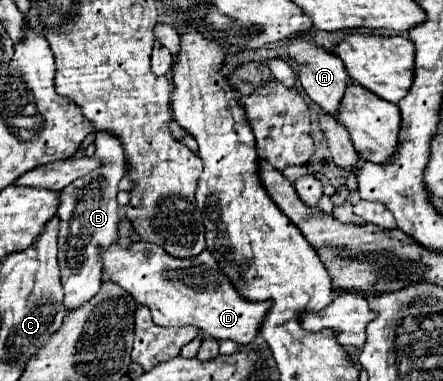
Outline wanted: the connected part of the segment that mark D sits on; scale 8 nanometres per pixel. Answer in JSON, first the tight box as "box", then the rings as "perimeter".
{"box":[99,243,271,345],"perimeter":[[[113,243],[99,249],[105,279],[123,287],[139,305],[151,309],[153,323],[161,327],[193,325],[205,335],[215,339],[231,339],[239,345],[251,343],[257,335],[263,315],[271,307],[267,301],[245,301],[223,275],[217,261],[209,251],[203,251],[195,259],[175,259],[153,243],[131,243],[123,247]]]}

